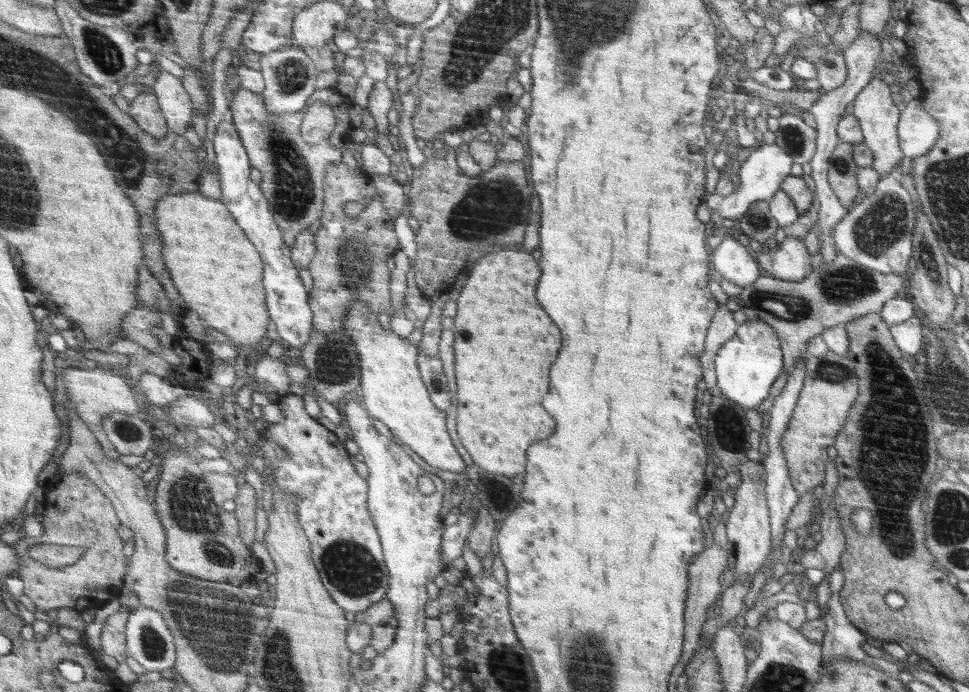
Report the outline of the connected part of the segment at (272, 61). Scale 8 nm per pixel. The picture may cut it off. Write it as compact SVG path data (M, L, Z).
M292 45L262 54L259 63L265 82L264 90L260 95L265 100L265 109L271 115L298 112L309 105L311 94L316 89L315 82L319 71L302 48Z

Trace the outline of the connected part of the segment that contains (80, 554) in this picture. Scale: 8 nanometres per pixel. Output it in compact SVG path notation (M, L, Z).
M42 544L33 546L30 556L47 565L48 567L64 568L72 566L78 560L82 560L89 551L88 547L66 546L60 544Z

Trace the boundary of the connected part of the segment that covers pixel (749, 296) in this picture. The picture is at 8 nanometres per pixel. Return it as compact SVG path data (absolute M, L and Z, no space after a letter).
M838 257L796 282L760 276L754 284L743 287L737 301L745 310L752 309L756 318L766 321L778 334L784 350L784 368L790 375L795 362L806 355L811 338L832 326L844 325L870 312L880 312L886 301L896 298L902 286L902 275L884 274L854 261L844 262Z

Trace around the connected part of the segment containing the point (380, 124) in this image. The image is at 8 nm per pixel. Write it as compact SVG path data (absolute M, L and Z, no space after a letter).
M375 81L375 85L369 94L367 106L367 111L376 122L375 145L392 158L395 156L395 150L392 148L387 134L389 134L388 114L393 108L393 98L394 96L385 81Z

